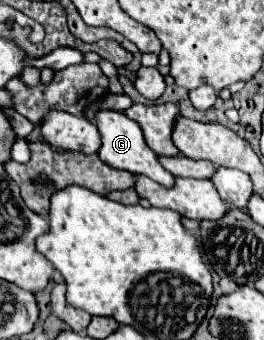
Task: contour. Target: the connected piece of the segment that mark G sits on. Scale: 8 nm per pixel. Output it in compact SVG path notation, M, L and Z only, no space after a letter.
M99 110L95 114L95 124L99 128L101 134L101 148L99 148L99 158L107 164L111 164L113 168L119 170L127 170L133 174L145 174L151 180L163 184L163 186L173 186L175 176L169 174L157 160L157 154L145 144L143 140L143 132L139 130L139 126L135 126L135 122L131 122L123 112L115 112L115 110Z

